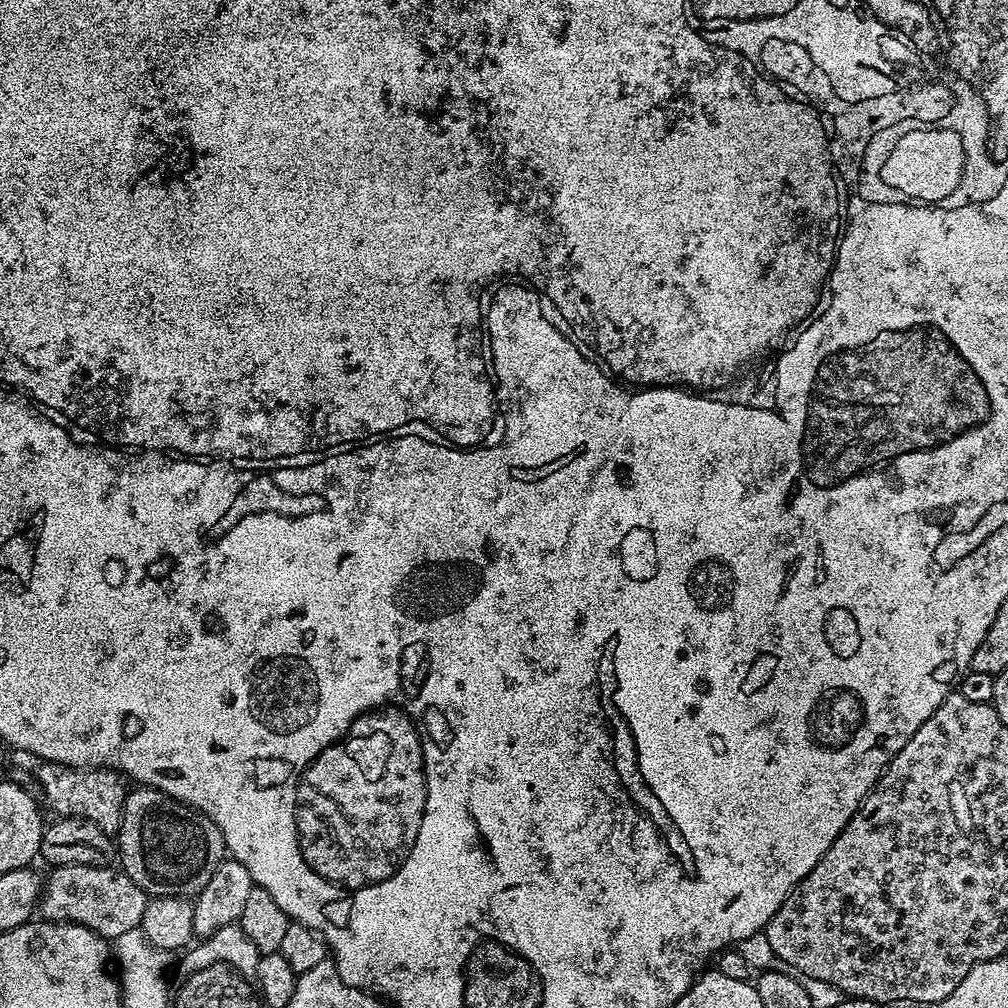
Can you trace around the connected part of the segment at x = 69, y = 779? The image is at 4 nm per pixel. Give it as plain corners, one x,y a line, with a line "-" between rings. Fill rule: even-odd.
47,762
41,763
39,767
36,780
40,783
41,794
44,795
43,803
48,803
56,811
57,817
77,816
86,822
94,822
98,830
115,837
122,822
124,799
129,794
129,789
124,788
125,777
112,768
71,768
65,764

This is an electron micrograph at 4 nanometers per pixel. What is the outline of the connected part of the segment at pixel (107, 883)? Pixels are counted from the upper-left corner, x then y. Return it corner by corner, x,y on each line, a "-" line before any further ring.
62,866
53,867
49,872
52,873
43,881
38,905
43,919
56,924
81,924
105,938
115,938
126,934
126,930
139,928
150,897
124,871
115,867

